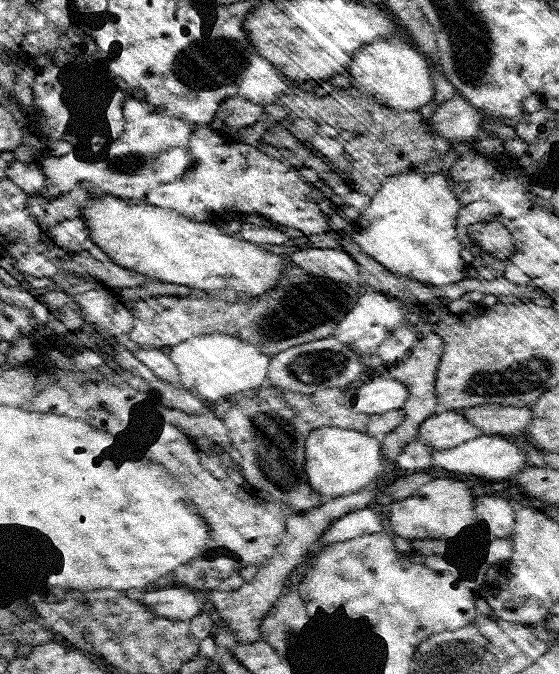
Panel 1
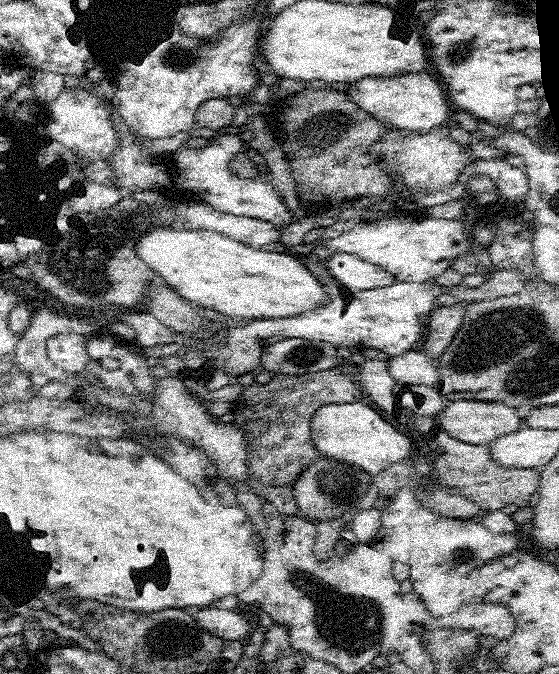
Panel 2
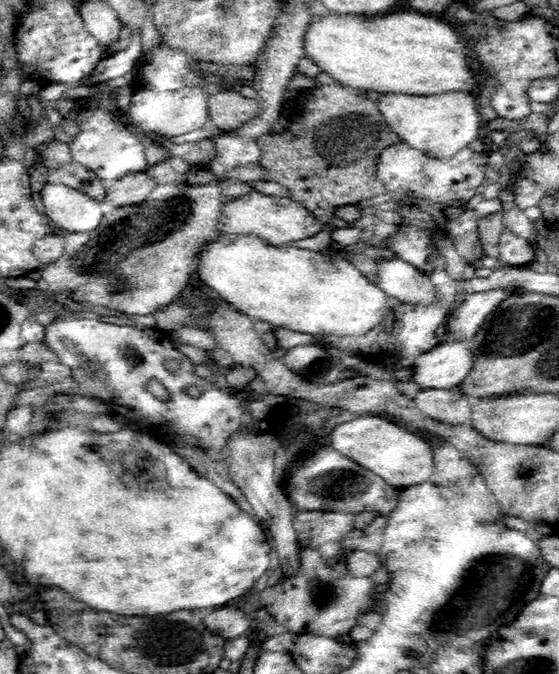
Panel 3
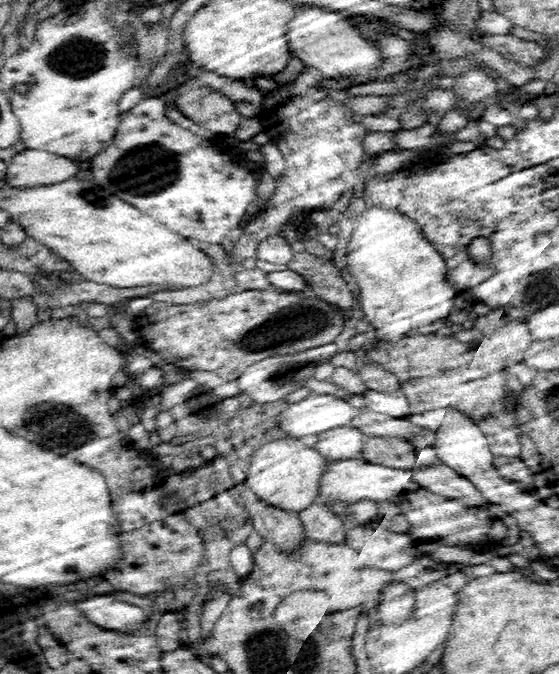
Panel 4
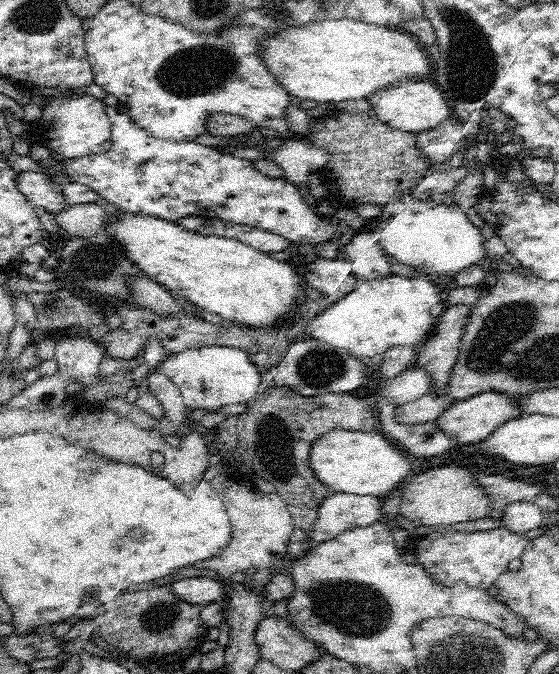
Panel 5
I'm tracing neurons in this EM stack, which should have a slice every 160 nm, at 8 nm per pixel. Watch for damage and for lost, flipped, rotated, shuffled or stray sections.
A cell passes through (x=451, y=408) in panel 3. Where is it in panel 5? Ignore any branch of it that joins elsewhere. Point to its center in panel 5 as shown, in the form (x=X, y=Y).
(x=425, y=410)

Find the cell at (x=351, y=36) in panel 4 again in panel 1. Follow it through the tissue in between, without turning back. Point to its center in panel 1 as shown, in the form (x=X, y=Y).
(x=395, y=74)

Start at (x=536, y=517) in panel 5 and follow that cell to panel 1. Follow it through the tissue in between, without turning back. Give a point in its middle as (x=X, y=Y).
(x=494, y=514)

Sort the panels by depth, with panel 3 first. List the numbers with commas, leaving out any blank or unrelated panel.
3, 2, 5, 1, 4

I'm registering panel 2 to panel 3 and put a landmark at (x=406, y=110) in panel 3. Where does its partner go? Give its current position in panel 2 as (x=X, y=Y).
(x=382, y=105)

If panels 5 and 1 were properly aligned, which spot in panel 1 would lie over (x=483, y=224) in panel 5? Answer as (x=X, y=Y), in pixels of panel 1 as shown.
(x=476, y=243)

